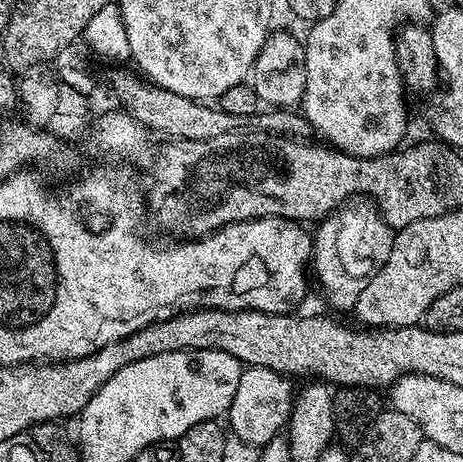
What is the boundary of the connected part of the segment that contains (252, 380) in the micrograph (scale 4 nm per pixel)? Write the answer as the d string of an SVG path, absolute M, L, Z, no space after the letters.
M264 366L243 367L240 374L240 386L236 386L236 398L228 413L228 428L245 444L264 446L273 436L279 435L290 423L290 411L294 405L296 388L280 372L266 369Z

